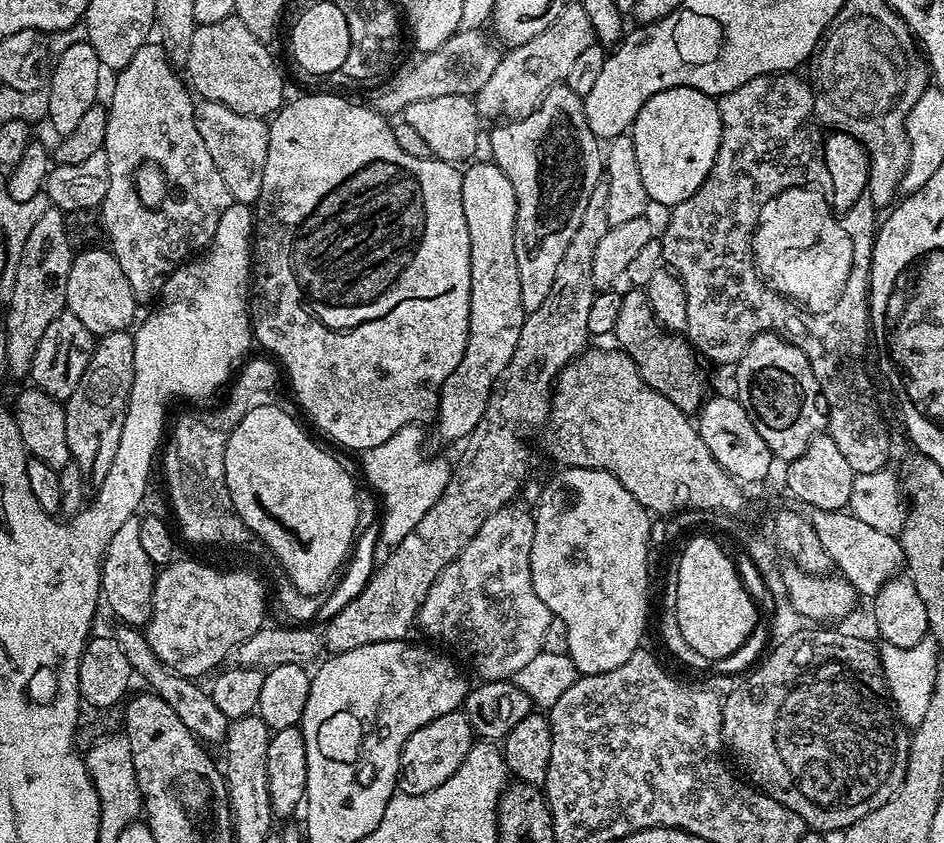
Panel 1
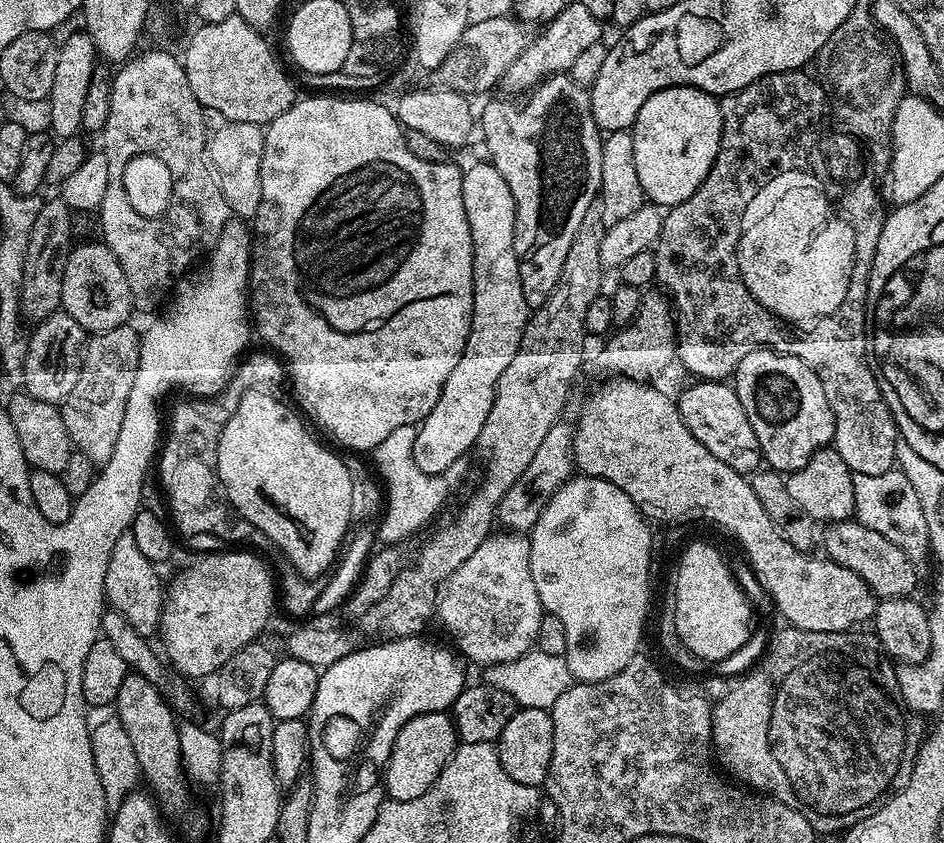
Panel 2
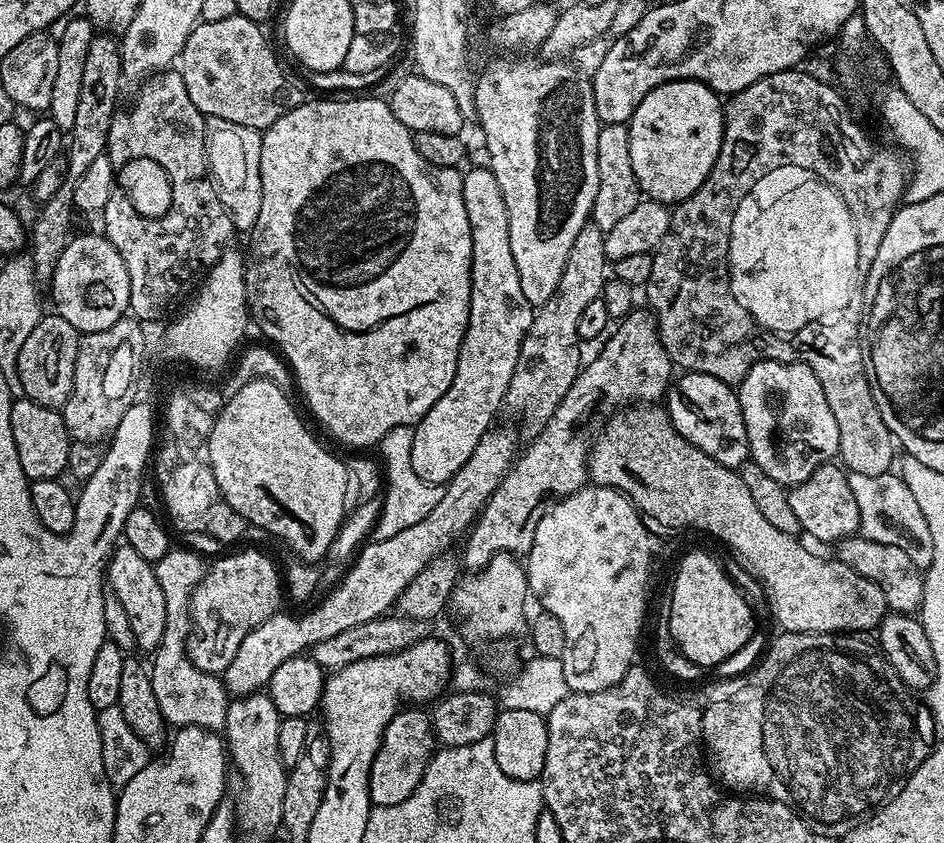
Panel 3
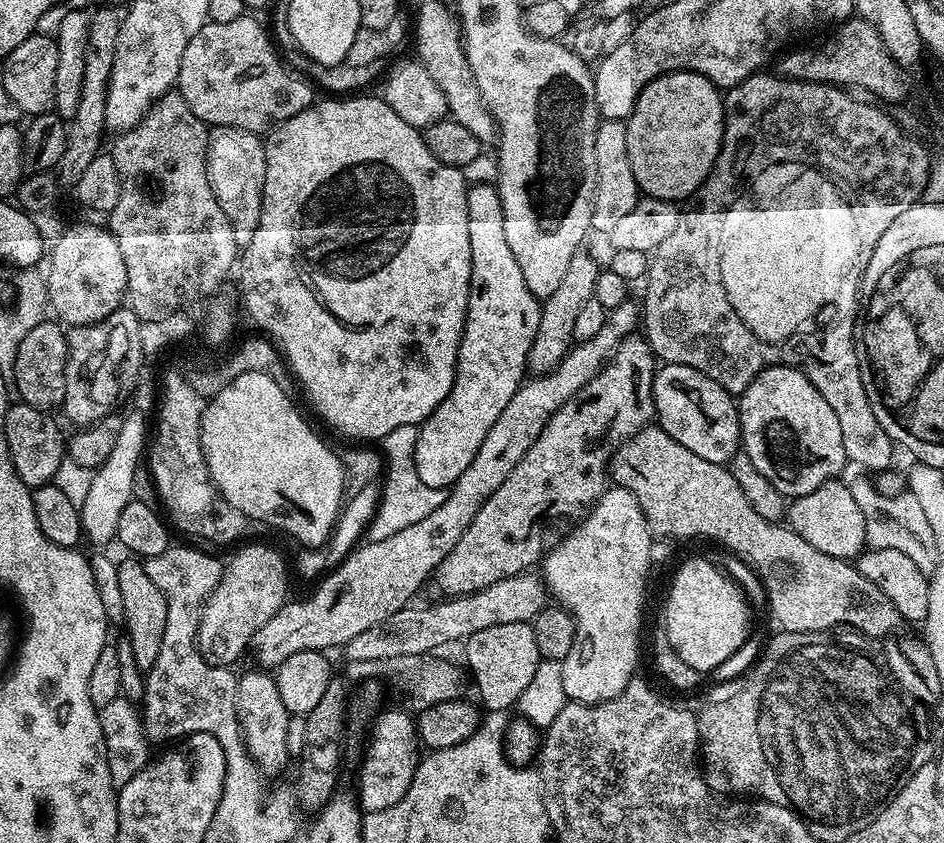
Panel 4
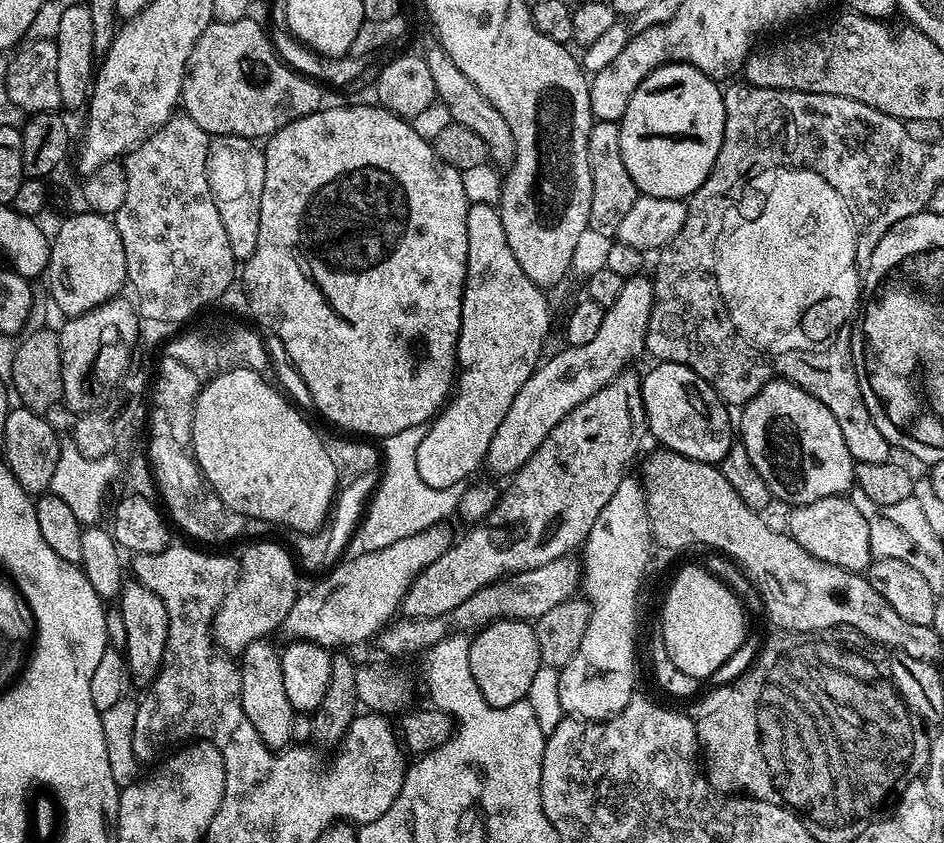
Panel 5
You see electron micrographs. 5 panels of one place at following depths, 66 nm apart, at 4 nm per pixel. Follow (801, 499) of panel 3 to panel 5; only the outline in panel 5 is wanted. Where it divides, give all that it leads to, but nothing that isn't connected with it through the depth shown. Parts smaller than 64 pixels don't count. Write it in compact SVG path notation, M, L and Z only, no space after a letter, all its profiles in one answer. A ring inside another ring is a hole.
M847 495L818 498L818 502L789 507L787 512L787 535L798 542L806 554L847 572L867 573L868 565L874 559L870 550L870 526L866 526L866 518L862 518L851 498Z

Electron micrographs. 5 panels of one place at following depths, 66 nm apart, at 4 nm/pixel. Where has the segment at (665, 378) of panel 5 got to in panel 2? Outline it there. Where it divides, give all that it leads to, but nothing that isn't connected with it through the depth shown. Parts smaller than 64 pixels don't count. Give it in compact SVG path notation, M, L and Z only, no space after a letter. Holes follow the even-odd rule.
M700 380L692 382L681 396L678 396L678 407L682 414L682 422L718 458L718 462L726 462L734 470L751 474L761 467L760 443L754 434L754 426L750 426L750 418L746 418L746 410L742 410L742 402L738 402L738 394L731 383L719 380Z

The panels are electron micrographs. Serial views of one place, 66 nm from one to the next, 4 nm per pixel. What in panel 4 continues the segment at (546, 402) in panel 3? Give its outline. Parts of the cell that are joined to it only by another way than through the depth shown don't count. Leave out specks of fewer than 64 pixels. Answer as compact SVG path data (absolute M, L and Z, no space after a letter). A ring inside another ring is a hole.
M581 250L570 258L570 267L562 277L558 290L550 294L543 301L540 309L538 330L534 334L534 346L530 346L528 355L528 372L532 374L547 374L552 372L564 360L564 356L574 347L574 321L578 319L578 310L586 306L586 302L593 300L594 282L598 282L598 274L602 271L601 265L596 265L592 256Z

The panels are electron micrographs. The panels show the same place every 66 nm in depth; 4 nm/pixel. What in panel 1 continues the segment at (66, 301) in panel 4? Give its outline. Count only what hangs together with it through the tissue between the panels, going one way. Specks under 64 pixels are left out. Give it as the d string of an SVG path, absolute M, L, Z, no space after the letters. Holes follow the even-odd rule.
M93 246L77 251L72 258L70 278L66 278L66 308L86 326L86 329L97 337L108 332L122 332L129 327L132 319L135 321L138 301L132 292L130 282L126 282L126 274L122 274L122 266L118 266L116 257L104 246Z

